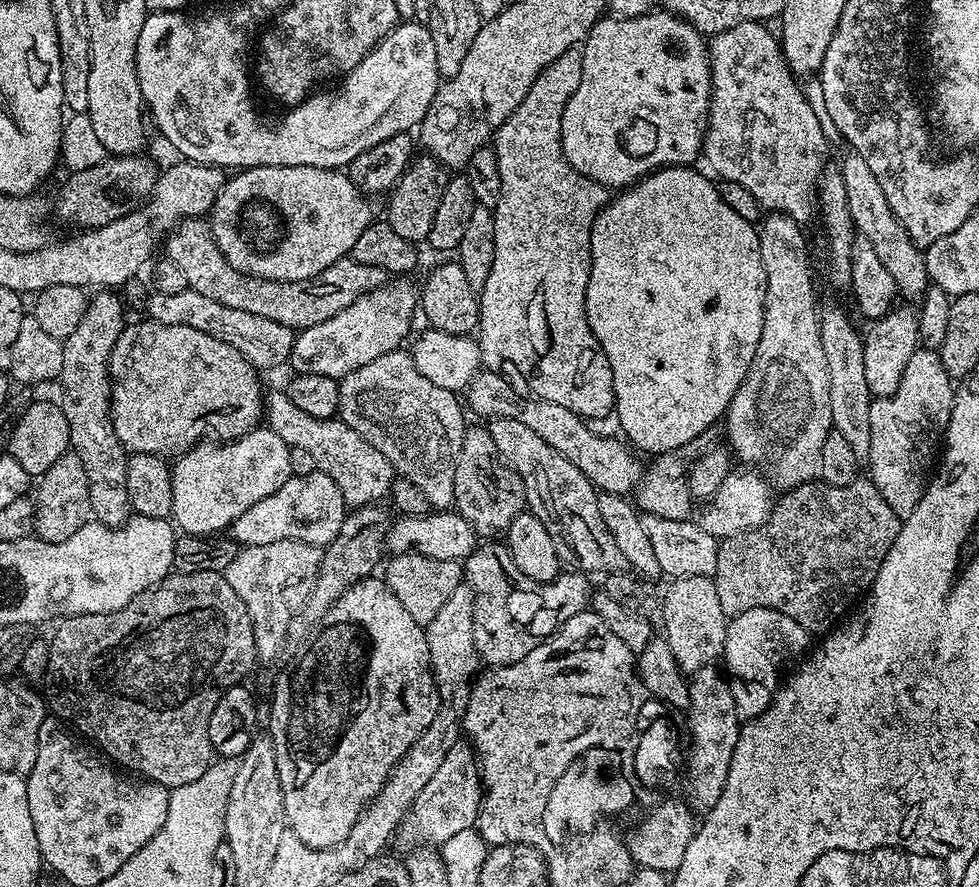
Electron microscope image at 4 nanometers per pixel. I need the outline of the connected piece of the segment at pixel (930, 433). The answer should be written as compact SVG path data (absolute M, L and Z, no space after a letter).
M921 347L911 356L896 394L875 399L870 406L870 454L866 462L871 470L868 474L901 520L914 512L928 488L948 429L955 389L939 351Z

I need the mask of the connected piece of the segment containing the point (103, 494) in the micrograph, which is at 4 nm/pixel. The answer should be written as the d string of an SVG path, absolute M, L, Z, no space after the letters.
M100 290L89 299L88 309L82 322L78 324L78 330L74 330L74 334L70 334L70 338L63 341L62 374L58 381L58 387L61 388L58 403L66 414L66 423L70 426L70 451L78 454L79 460L82 461L82 470L86 470L86 482L90 482L92 520L106 525L107 528L121 528L128 521L128 517L133 515L126 494L126 466L130 453L122 446L122 442L118 442L118 434L114 432L112 425L112 377L108 374L114 342L118 342L126 326L124 304L116 295L112 290Z

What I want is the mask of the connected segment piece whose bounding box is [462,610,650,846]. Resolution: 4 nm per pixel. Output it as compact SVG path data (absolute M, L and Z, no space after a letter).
M585 610L574 614L574 618L567 620L554 635L547 636L538 646L534 646L534 650L530 650L530 654L526 654L526 658L513 664L489 667L484 670L488 672L481 671L477 675L462 721L462 732L470 741L478 757L478 771L484 789L480 801L480 816L476 819L475 827L488 846L517 844L519 840L540 840L540 836L544 836L544 832L540 832L540 808L544 808L544 796L548 796L548 788L552 788L552 780L556 780L556 776L560 776L560 768L564 768L564 764L568 764L568 760L572 760L572 756L576 756L576 752L580 752L580 748L588 748L588 744L596 744L596 740L600 740L600 736L604 736L604 732L608 732L608 724L628 724L628 720L632 720L632 712L643 713L645 711L644 699L649 699L650 694L644 689L644 683L640 681L636 662L637 657L626 646L626 642L618 639L611 632L610 626L606 626L606 622L602 622L602 618L598 618L596 612Z

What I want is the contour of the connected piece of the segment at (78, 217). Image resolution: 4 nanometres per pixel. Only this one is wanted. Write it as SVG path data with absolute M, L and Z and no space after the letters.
M137 154L135 156L112 156L105 158L100 164L90 166L86 170L78 170L68 176L69 180L60 188L60 193L54 200L54 216L64 224L73 224L76 230L91 230L101 228L126 214L136 211L152 195L156 179L158 177L158 167L152 160L147 160L147 155Z

